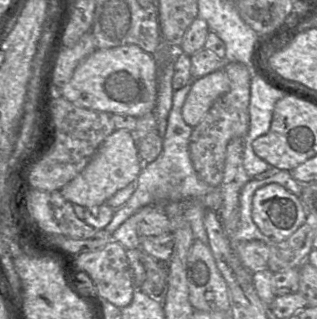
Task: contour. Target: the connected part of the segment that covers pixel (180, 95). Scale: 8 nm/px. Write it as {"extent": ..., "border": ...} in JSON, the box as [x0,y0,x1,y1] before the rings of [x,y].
{"extent":[104,81,223,244],"border":[[[191,81],[183,88],[173,92],[172,106],[167,118],[167,129],[162,139],[162,150],[159,156],[149,164],[141,160],[141,171],[137,178],[137,187],[128,201],[115,209],[113,219],[104,228],[113,233],[130,216],[146,206],[162,207],[167,202],[186,204],[182,206],[182,217],[191,226],[196,240],[208,244],[208,236],[204,227],[204,215],[210,209],[219,214],[223,198],[219,187],[205,183],[196,173],[189,155],[189,139],[193,128],[185,123],[182,118],[182,106],[194,82]]]}

